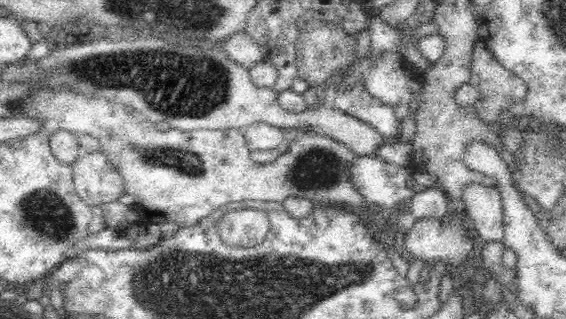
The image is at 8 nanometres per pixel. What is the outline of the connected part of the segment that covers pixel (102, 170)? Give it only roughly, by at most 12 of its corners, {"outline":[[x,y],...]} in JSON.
{"outline":[[101,150],[71,165],[76,192],[100,206],[127,195],[123,176]]}

